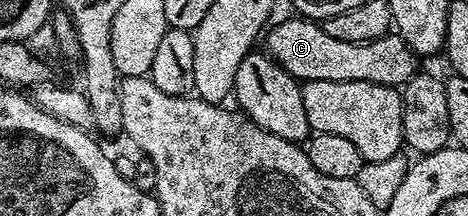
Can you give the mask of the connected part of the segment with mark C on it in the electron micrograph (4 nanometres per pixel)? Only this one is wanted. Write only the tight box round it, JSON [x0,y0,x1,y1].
[265,18,416,86]

